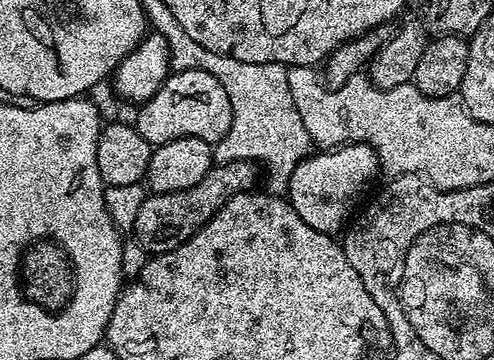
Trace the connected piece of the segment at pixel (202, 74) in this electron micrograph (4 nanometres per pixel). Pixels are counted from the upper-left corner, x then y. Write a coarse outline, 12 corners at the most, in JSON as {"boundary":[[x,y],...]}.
{"boundary":[[204,70],[173,71],[139,105],[152,145],[231,126],[226,87]]}

